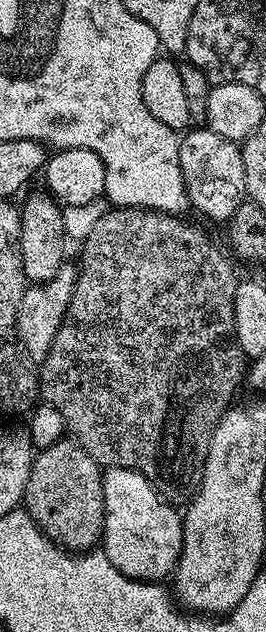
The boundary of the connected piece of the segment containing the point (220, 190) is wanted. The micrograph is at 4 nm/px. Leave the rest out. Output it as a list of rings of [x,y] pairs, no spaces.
[[[199,126],[180,139],[179,161],[190,207],[211,220],[230,221],[247,196],[242,147],[234,140],[221,138],[221,134],[206,126]]]

